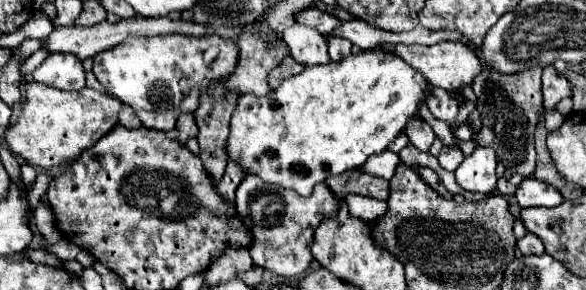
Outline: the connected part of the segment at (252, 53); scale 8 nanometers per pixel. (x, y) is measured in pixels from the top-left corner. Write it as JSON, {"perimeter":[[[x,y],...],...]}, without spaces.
{"perimeter":[[[245,34],[237,40],[237,48],[239,62],[225,86],[229,86],[229,90],[239,90],[241,94],[265,96],[271,90],[265,78],[287,54],[285,42],[281,40],[277,46],[271,46],[271,50],[267,50],[267,44],[261,44],[257,36]]]}

